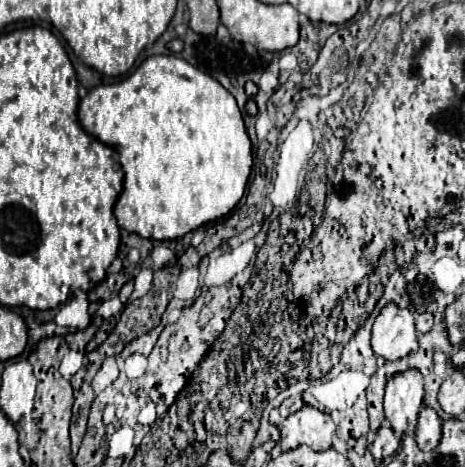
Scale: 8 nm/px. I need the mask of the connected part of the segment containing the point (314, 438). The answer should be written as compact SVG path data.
M305 405L283 421L279 445L283 451L291 451L299 445L309 445L315 451L325 451L332 446L332 435L335 435L335 423L331 417L315 407Z

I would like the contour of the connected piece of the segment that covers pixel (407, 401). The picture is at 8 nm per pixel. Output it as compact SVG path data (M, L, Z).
M409 369L393 375L385 387L385 417L391 429L401 439L415 435L417 417L423 405L423 377L419 371Z

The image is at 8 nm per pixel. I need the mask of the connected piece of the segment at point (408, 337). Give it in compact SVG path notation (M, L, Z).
M387 305L373 323L371 347L377 357L385 361L399 361L417 353L419 343L415 335L415 319L409 309Z

